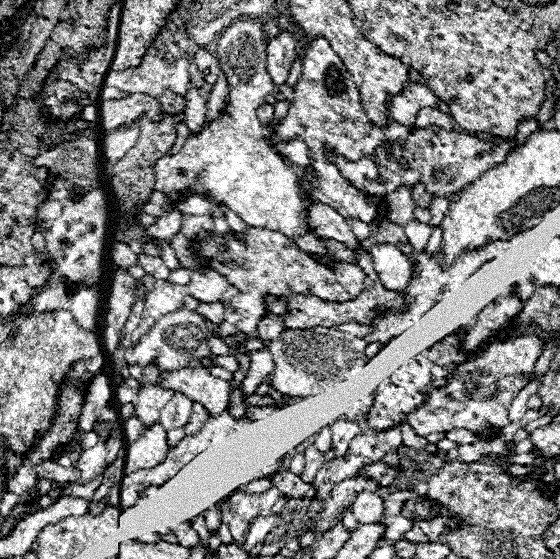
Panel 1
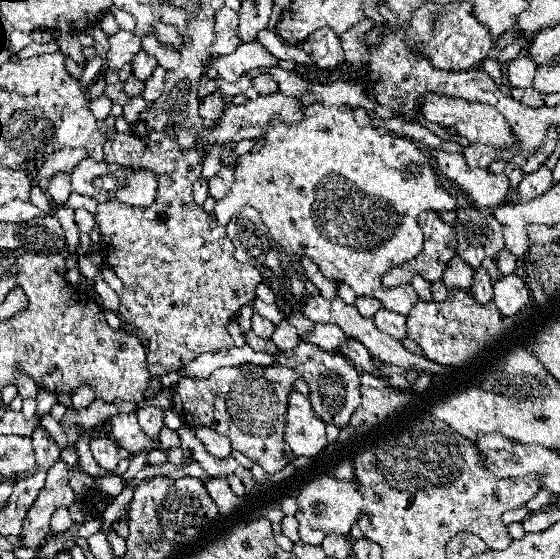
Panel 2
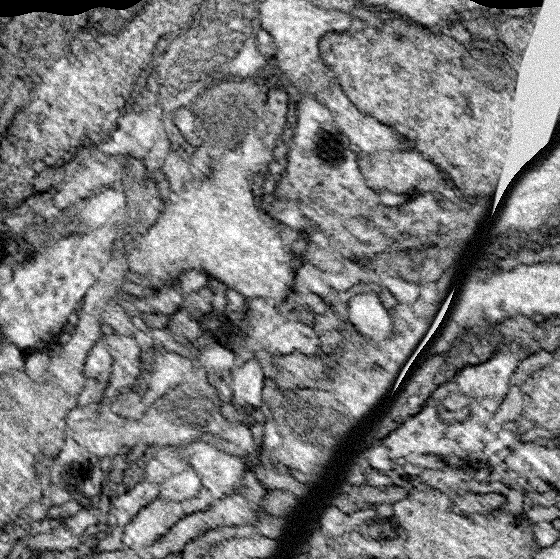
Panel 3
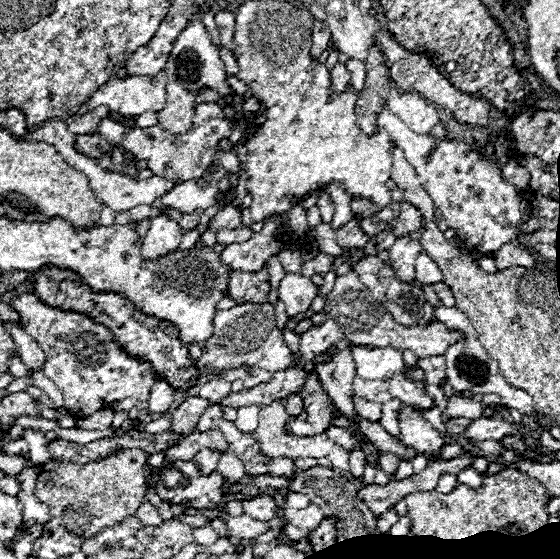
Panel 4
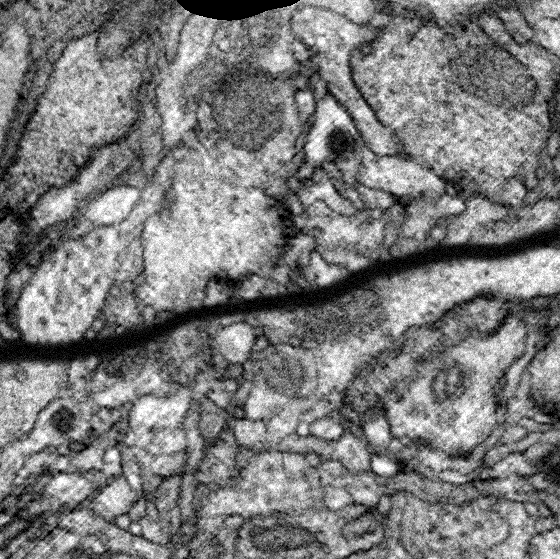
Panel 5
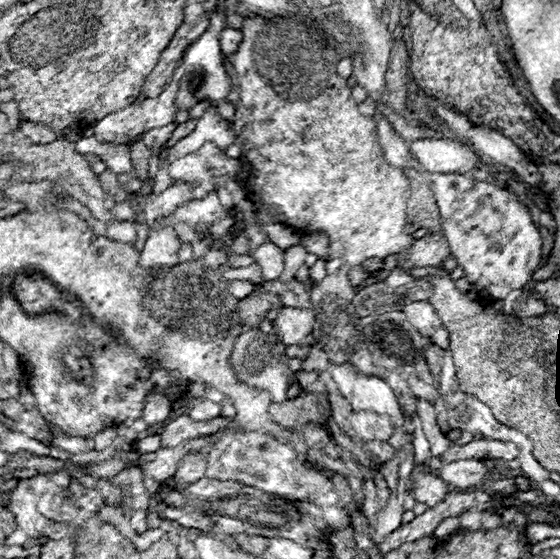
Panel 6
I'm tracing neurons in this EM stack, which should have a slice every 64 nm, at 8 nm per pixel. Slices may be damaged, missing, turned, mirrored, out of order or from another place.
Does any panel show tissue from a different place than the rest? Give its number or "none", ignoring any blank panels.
2

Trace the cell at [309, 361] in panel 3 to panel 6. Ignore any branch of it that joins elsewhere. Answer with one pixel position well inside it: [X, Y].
[251, 311]

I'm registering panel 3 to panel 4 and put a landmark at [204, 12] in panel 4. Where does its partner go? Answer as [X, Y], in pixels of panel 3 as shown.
[296, 86]

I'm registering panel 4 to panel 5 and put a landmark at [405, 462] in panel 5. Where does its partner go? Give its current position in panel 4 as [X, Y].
[135, 422]

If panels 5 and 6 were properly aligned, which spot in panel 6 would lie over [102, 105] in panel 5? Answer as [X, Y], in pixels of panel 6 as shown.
[437, 57]

